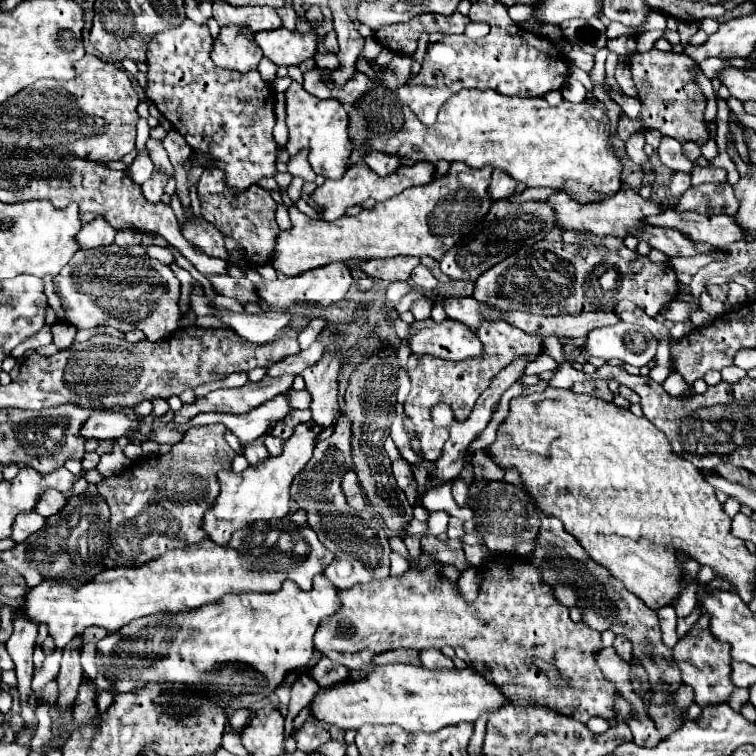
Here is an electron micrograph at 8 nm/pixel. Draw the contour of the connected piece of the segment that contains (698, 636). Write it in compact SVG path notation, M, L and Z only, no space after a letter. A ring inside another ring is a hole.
M708 616L698 618L692 630L672 648L672 654L682 672L682 682L694 688L694 696L704 696L704 706L722 704L728 700L734 690L730 680L730 648L728 644L718 644L718 640L712 640L712 632L708 632Z

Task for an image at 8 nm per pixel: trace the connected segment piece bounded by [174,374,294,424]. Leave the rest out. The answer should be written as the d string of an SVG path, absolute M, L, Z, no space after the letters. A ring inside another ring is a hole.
M282 374L278 378L264 376L260 382L246 382L242 388L214 390L206 398L198 398L194 404L184 404L182 410L174 414L174 422L186 424L200 412L248 412L258 404L272 400L276 394L282 394L292 388L294 376Z

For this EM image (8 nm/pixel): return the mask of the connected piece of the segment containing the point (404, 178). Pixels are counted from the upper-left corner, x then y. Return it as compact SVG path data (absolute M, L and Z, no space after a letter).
M356 162L356 164L352 164L348 168L344 178L340 178L340 180L326 180L320 188L316 188L316 192L312 194L312 200L318 202L320 206L324 206L324 210L320 212L324 220L336 220L336 218L340 218L346 212L348 206L362 204L368 198L374 198L376 202L384 202L384 200L400 194L406 188L430 184L434 180L434 176L436 176L436 166L434 164L424 164L424 162L414 164L414 166L398 166L398 170L394 174L388 174L384 178L380 178L374 172L370 172L370 168L364 162Z

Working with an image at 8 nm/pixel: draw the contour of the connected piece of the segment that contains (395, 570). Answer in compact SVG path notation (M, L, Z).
M396 552L390 554L390 562L392 562L392 568L390 568L390 574L392 574L392 576L402 576L404 570L410 568L410 562L408 562L404 556L396 554Z

